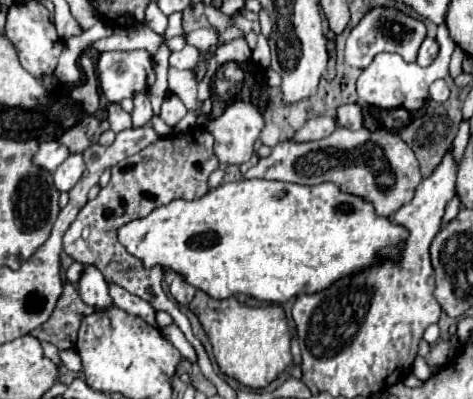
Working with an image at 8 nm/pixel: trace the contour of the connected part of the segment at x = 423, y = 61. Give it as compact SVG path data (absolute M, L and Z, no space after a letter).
M425 38L421 48L419 48L419 54L417 54L417 64L419 66L429 66L437 58L437 52L439 52L437 42L433 38Z

